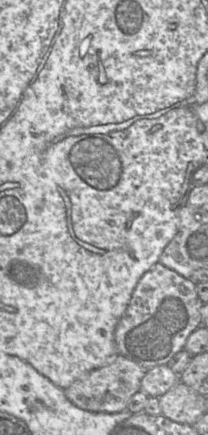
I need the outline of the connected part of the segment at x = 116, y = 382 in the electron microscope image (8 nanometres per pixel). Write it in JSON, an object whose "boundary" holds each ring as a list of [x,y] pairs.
{"boundary":[[[117,355],[111,362],[91,371],[64,388],[67,399],[80,409],[91,412],[116,413],[127,408],[130,398],[140,391],[146,371],[128,358]]]}

